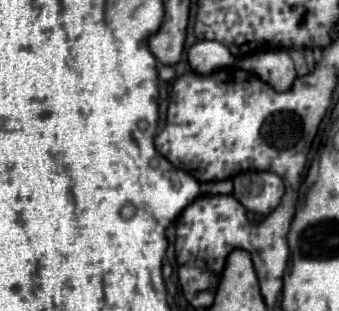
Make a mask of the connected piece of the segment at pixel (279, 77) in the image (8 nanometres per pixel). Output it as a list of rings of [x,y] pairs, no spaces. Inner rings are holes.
[[[260,50],[244,56],[240,66],[280,92],[288,90],[296,78],[294,64],[286,50]]]

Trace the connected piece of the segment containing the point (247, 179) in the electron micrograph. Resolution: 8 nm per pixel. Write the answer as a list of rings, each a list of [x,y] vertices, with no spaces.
[[[246,170],[236,174],[232,182],[234,198],[250,212],[256,212],[256,208],[276,208],[284,194],[282,178],[274,172]]]

